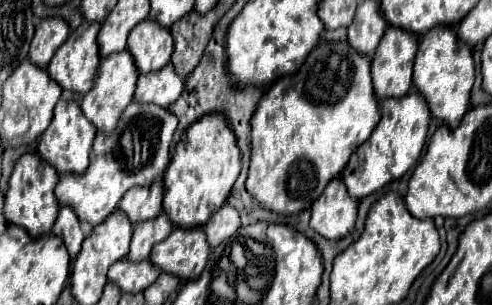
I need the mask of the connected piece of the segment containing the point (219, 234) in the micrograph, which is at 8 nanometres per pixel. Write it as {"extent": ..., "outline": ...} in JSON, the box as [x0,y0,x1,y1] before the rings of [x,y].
{"extent":[205,204,241,248],"outline":[[[223,204],[221,210],[217,210],[209,222],[205,224],[205,234],[207,234],[207,242],[211,248],[219,246],[221,242],[225,242],[231,234],[235,234],[239,230],[241,222],[239,222],[239,212],[229,206],[229,204]]]}

